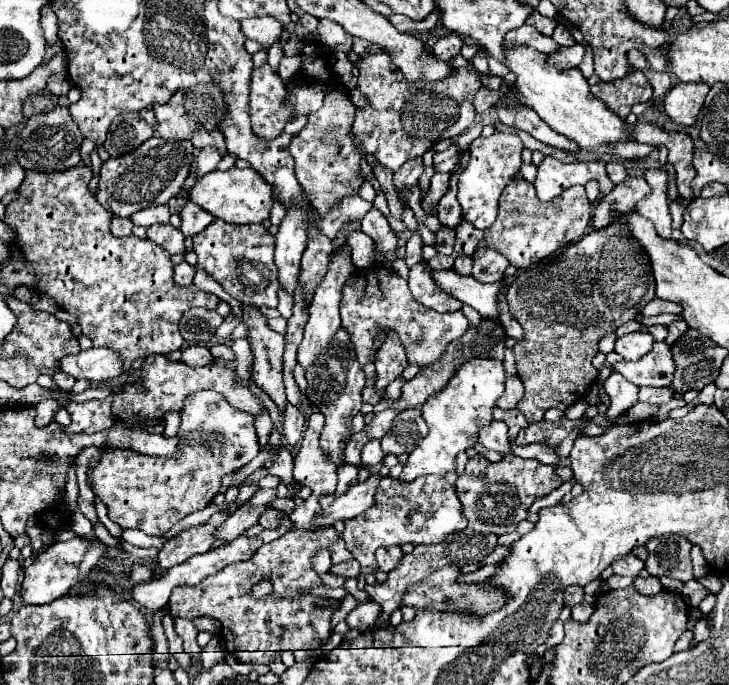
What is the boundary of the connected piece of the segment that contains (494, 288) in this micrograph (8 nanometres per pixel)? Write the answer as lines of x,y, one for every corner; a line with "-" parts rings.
453,270
433,272
433,276
439,288
449,292
453,298
461,300
463,304
473,306
483,318
499,316
499,296
505,290
503,282
481,284
473,276
459,276

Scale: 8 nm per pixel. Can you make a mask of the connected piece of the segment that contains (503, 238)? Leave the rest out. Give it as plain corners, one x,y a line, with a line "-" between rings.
517,176
517,180
503,190
503,196
499,198
497,220
493,222
493,226
483,230
485,234
479,246
501,252
515,268
529,268
551,256
555,250
567,246
569,242
583,238
587,234
589,220
591,204
583,186
571,186
557,198
541,202
535,196
535,188
521,176

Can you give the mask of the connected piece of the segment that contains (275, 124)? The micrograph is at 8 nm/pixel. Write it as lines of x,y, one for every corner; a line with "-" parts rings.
265,64
253,70
249,114
251,128
257,136
271,140
283,132
283,126
293,118
293,108
283,106
287,86
281,82
279,74
271,72

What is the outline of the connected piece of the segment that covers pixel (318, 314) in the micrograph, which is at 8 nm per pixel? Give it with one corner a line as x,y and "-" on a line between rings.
343,250
343,252
333,252
331,264
329,264
329,272
327,272
327,276
323,278
323,282
319,284
319,288
315,290
315,296
313,296
313,302
311,302
311,308
309,308
309,322
305,324
305,336
303,336
303,342
301,342
299,350
297,350
297,362
299,362
305,370
307,370
311,364
315,364
317,356
333,342
337,330
341,328
341,316
339,316
341,288
343,288
345,280
349,280
355,270
357,270
357,268
353,266
351,254
349,254
347,250

